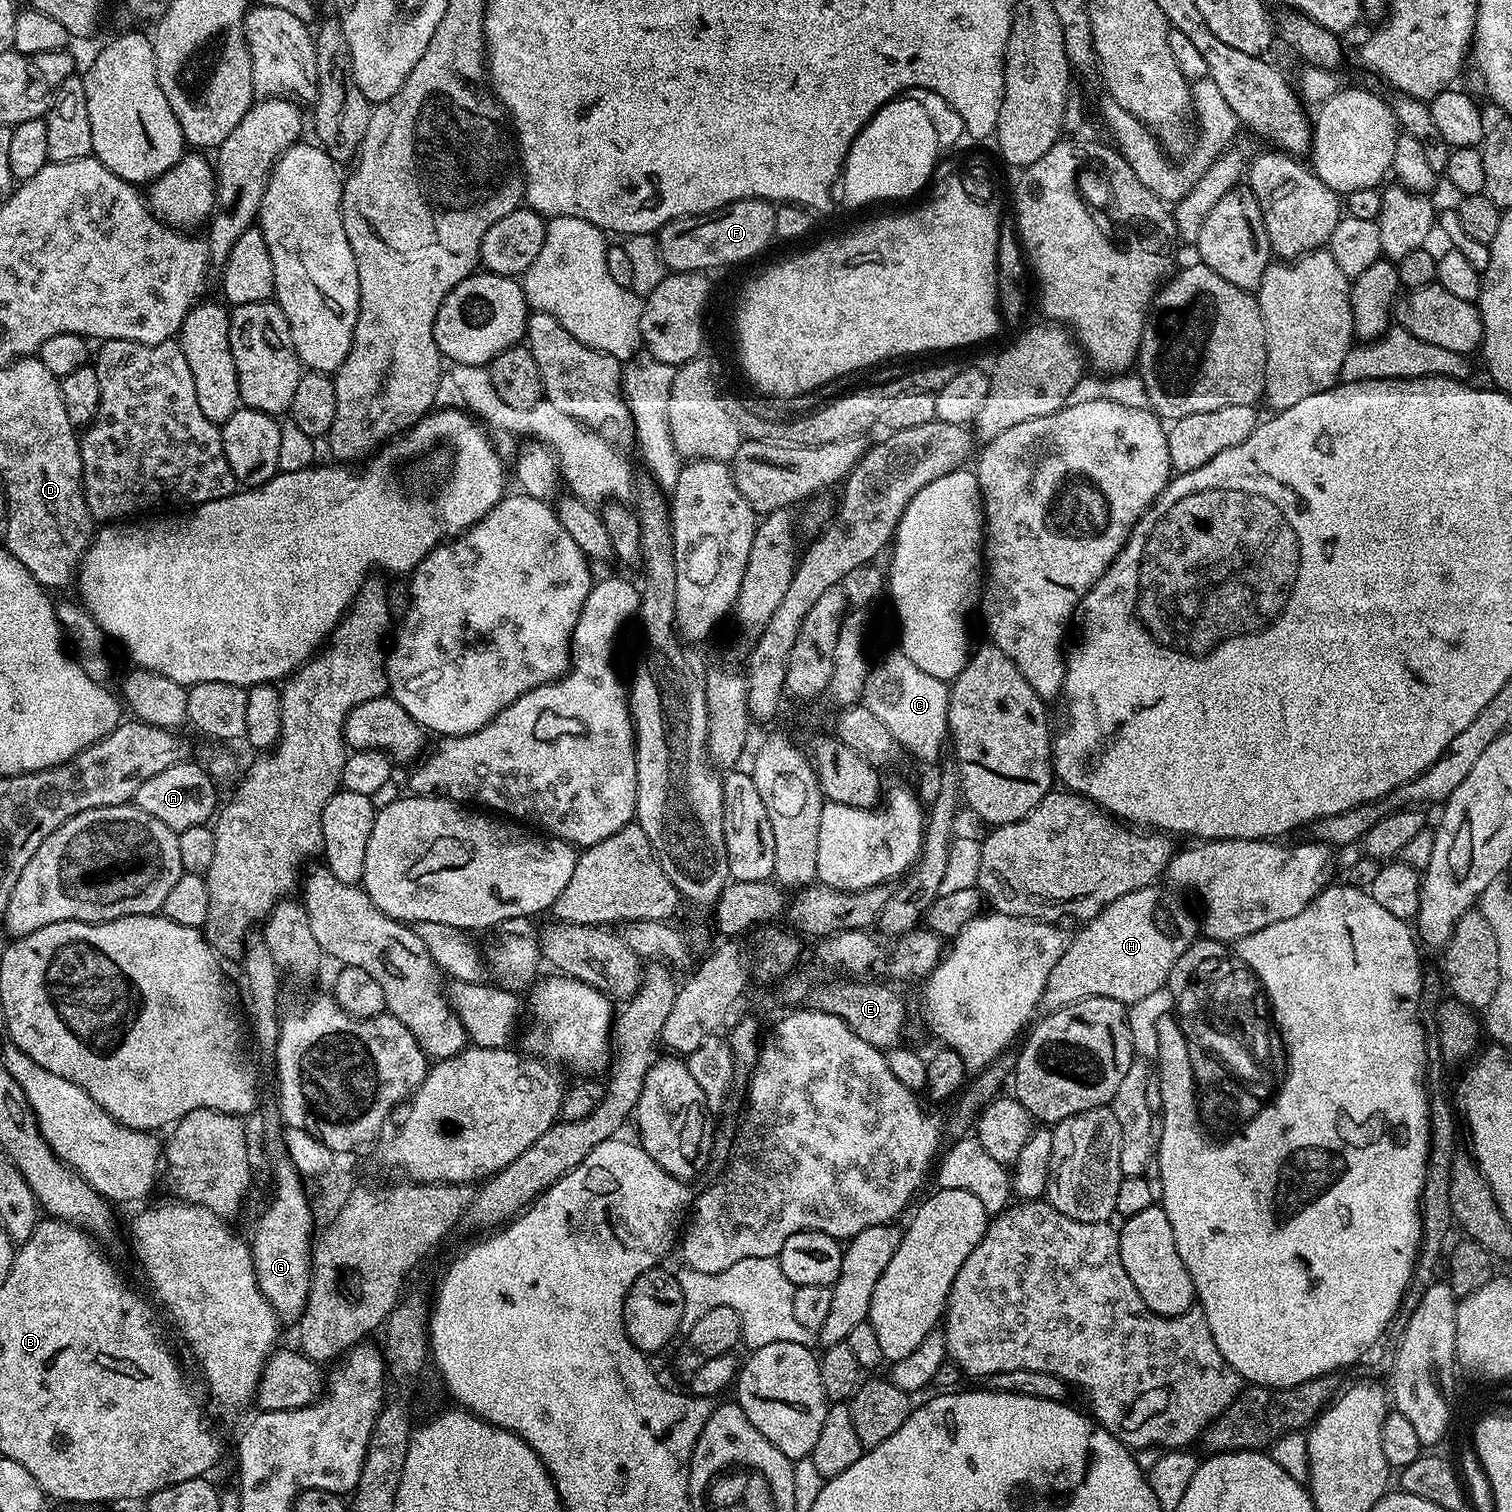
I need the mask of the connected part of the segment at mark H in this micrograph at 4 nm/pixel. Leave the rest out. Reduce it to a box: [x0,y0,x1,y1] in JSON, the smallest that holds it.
[1040,886,1198,1012]

